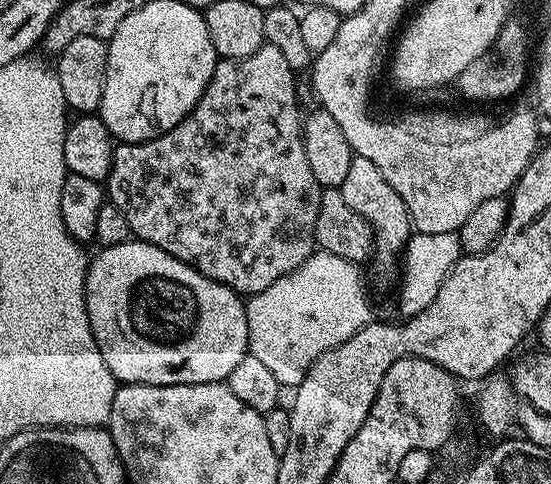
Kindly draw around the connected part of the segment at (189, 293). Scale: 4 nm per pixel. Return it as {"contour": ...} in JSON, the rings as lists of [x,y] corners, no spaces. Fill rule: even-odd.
{"contour":[[[129,240],[122,244],[105,246],[97,249],[97,254],[91,255],[88,263],[88,275],[84,285],[86,296],[86,312],[90,316],[90,328],[94,332],[94,340],[98,344],[98,352],[102,352],[102,360],[106,360],[106,368],[115,376],[117,383],[131,384],[133,386],[173,386],[174,384],[210,384],[211,382],[223,382],[242,364],[248,349],[248,311],[246,302],[236,291],[228,286],[218,284],[206,276],[202,276],[193,266],[188,266],[182,260],[162,252],[149,242]]]}

